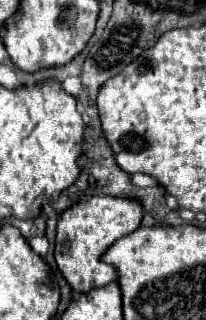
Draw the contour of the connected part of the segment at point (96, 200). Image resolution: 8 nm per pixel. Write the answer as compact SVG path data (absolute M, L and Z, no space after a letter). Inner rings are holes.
M96 194L88 198L86 202L78 202L70 208L66 208L56 226L56 246L54 246L54 258L58 264L58 270L70 284L74 292L90 292L92 288L100 288L104 284L116 282L118 272L110 264L104 264L100 256L104 250L108 250L118 238L128 236L140 226L142 220L142 206L138 200L126 200L126 198L112 198L106 194Z

